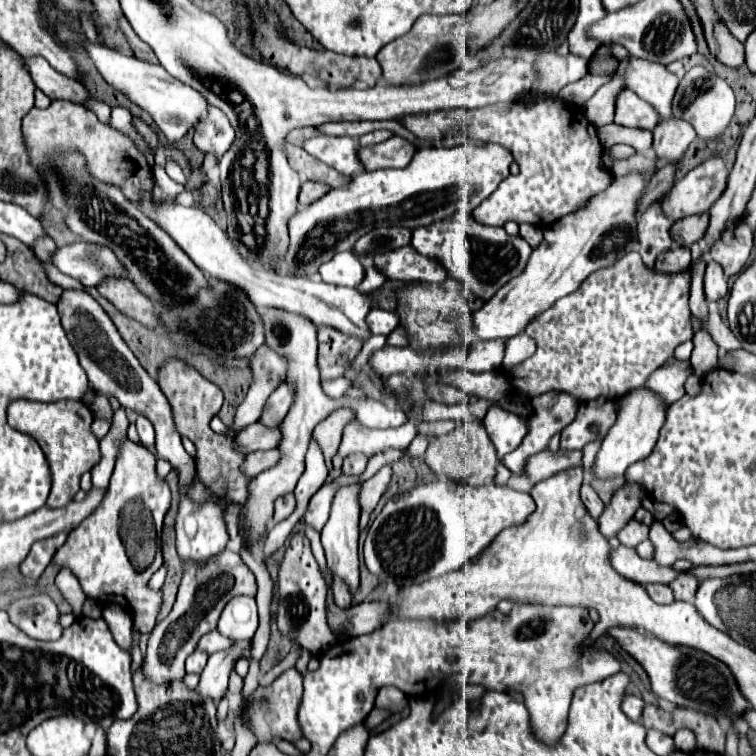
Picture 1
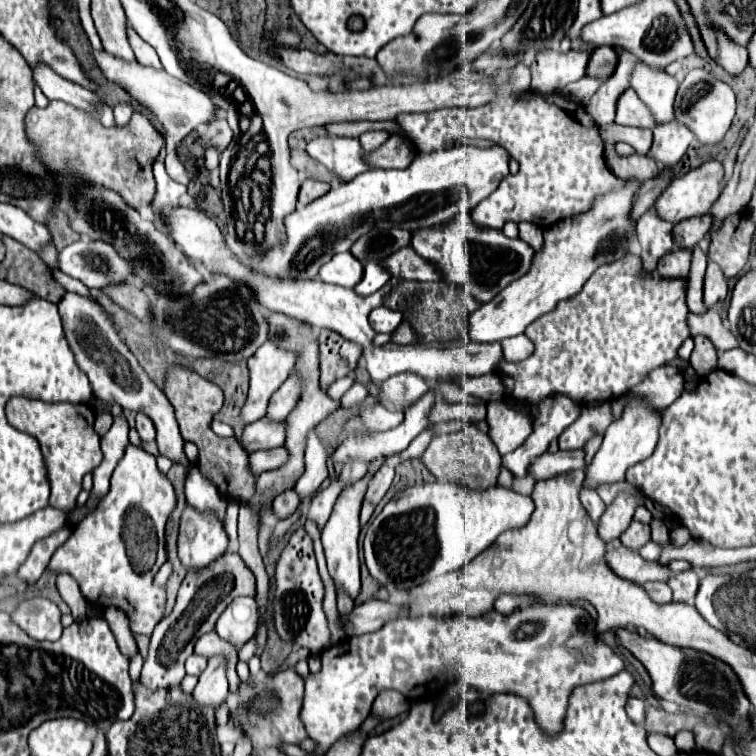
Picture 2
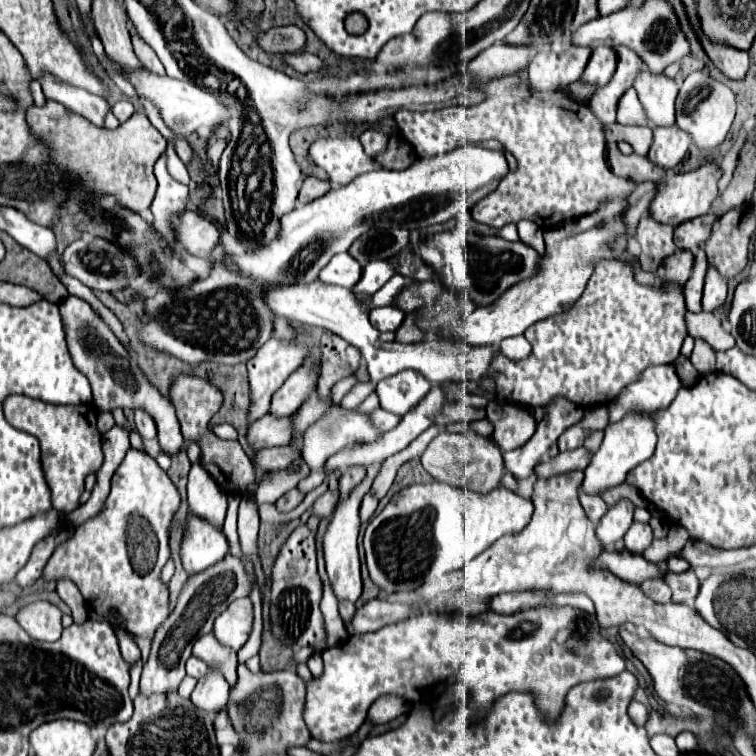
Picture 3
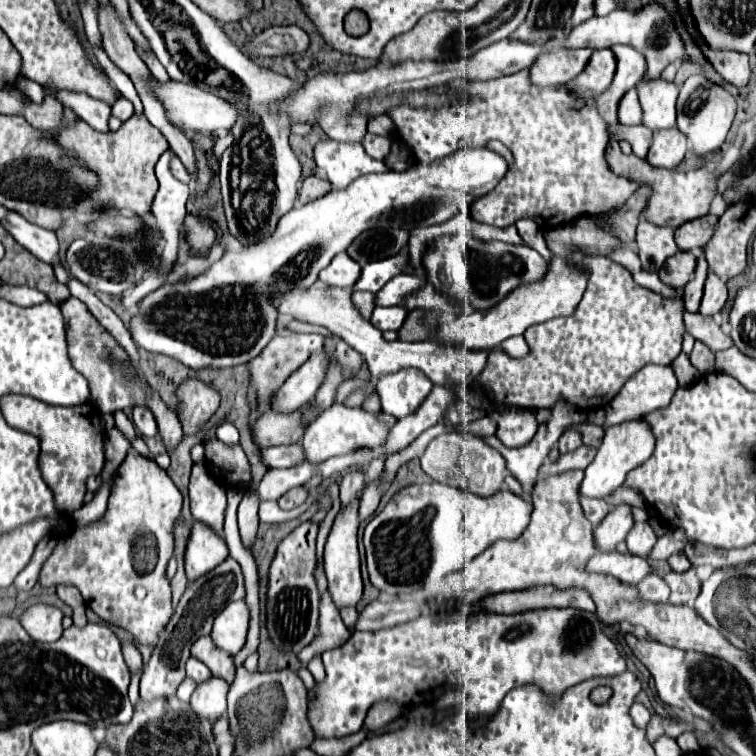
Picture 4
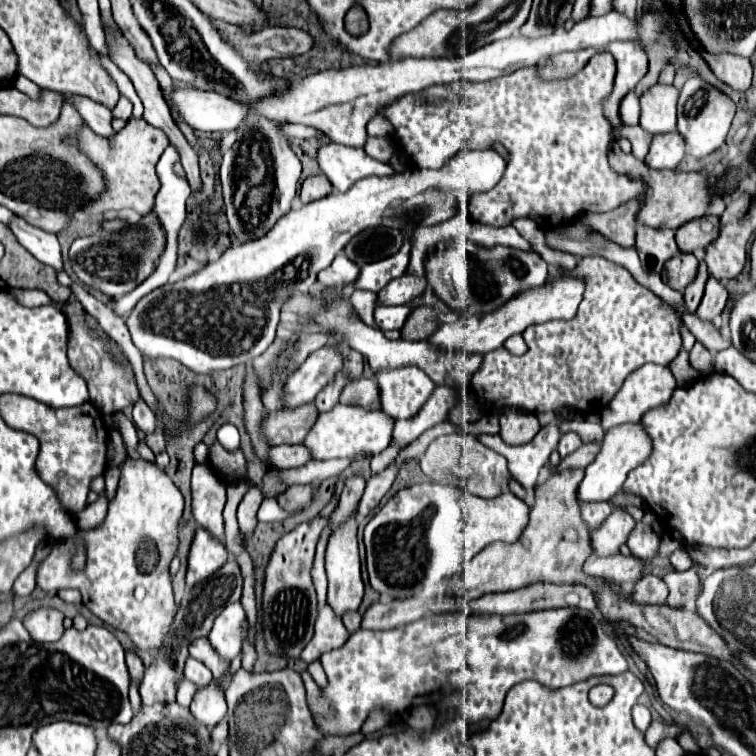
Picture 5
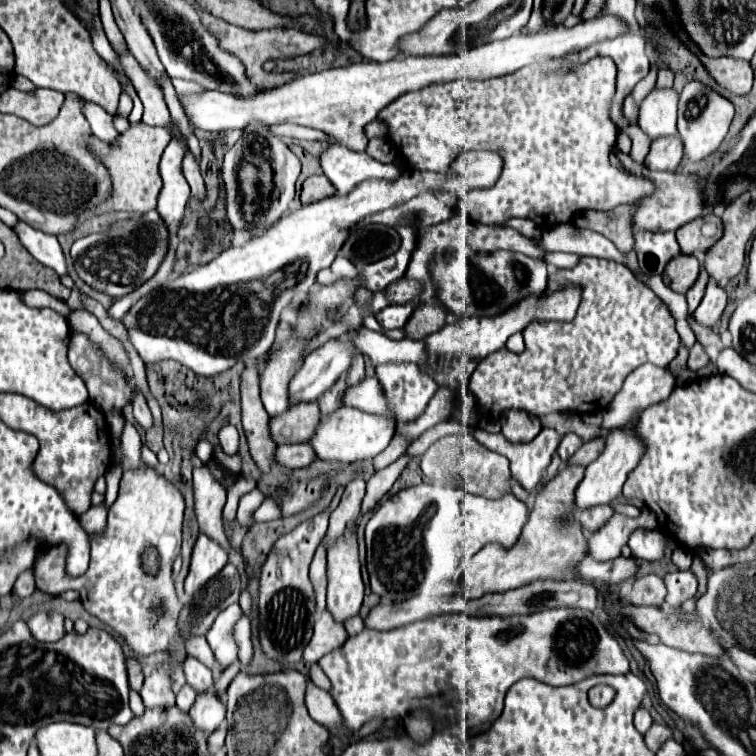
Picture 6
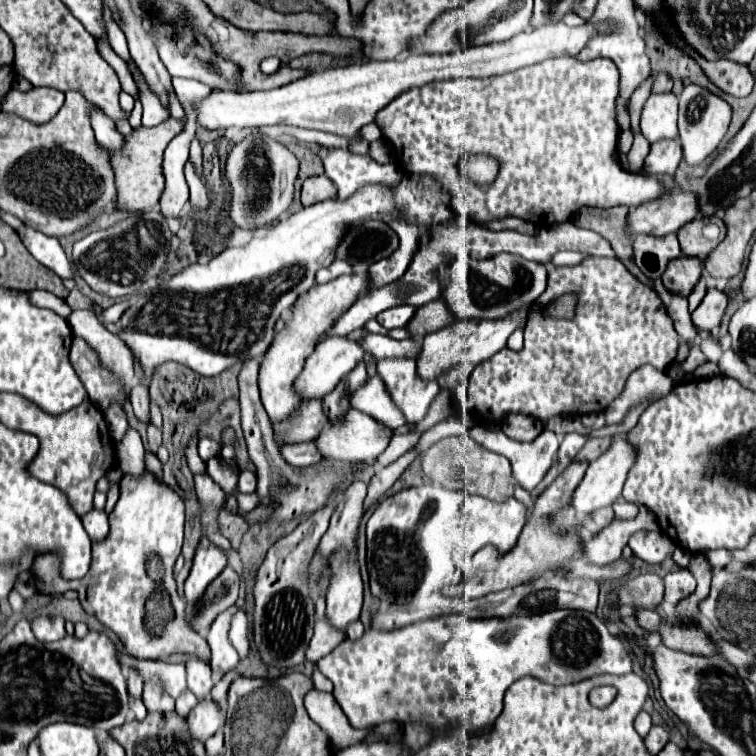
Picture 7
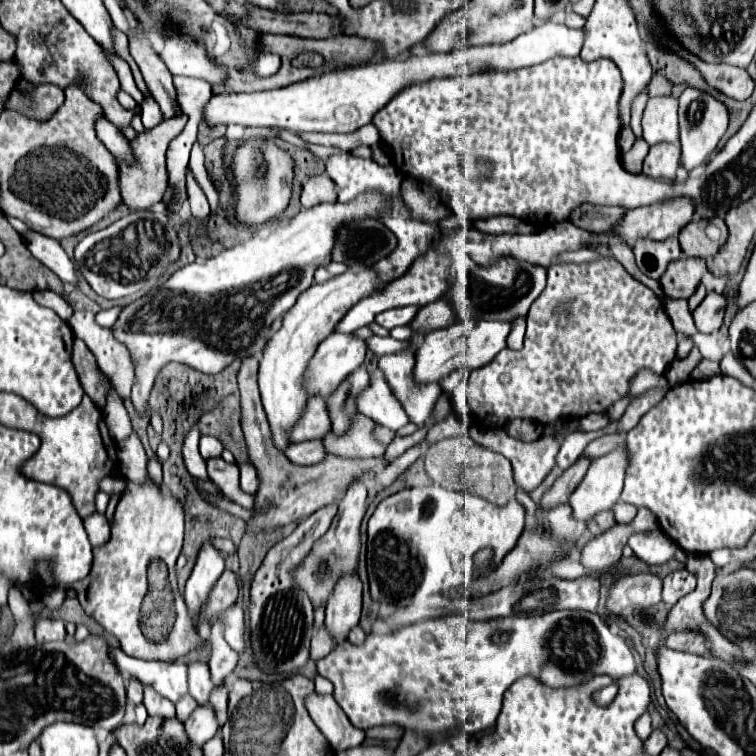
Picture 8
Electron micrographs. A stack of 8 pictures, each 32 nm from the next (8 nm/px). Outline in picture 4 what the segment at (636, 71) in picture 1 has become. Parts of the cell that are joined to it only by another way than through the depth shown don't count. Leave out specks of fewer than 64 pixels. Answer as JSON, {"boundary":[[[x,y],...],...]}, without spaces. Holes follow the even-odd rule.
{"boundary":[[[644,74],[636,84],[638,98],[644,110],[644,126],[650,130],[676,126],[676,98],[678,86],[664,78],[648,80]]]}

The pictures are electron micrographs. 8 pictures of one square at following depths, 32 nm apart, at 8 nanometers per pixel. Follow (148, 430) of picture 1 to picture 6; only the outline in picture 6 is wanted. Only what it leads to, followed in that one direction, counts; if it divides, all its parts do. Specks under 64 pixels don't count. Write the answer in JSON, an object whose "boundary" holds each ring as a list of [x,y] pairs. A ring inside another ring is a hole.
{"boundary":[[[136,392],[134,402],[131,402],[133,408],[133,416],[136,422],[141,425],[145,430],[151,428],[154,424],[153,417],[142,392]]]}

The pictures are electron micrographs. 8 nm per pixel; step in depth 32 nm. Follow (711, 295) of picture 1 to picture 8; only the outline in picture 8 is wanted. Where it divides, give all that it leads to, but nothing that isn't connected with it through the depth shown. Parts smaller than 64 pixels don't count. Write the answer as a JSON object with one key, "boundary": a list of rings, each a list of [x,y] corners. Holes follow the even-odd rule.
{"boundary":[[[708,292],[708,296],[702,300],[702,304],[692,312],[694,324],[698,332],[710,334],[722,326],[722,316],[726,308],[726,298],[724,294],[718,292]]]}

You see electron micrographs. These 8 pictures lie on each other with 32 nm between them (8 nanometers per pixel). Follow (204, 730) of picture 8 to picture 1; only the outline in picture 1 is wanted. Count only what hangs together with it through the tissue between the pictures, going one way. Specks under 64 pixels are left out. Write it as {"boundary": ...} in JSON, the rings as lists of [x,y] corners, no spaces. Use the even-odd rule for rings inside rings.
{"boundary":[[[238,640],[232,642],[232,646],[228,650],[220,650],[216,654],[212,654],[208,658],[208,664],[200,676],[200,684],[198,684],[198,692],[204,698],[212,698],[216,702],[220,702],[220,698],[226,694],[228,690],[228,680],[230,680],[230,672],[234,668],[234,664],[244,656],[244,652],[250,648],[252,640]]]}

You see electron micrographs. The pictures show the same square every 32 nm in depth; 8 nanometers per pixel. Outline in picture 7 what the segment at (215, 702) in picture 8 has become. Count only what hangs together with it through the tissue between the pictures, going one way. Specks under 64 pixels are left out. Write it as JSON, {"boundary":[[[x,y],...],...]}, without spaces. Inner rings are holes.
{"boundary":[[[237,668],[230,670],[227,672],[222,679],[215,684],[211,691],[212,699],[219,704],[220,708],[222,708],[222,717],[226,719],[227,712],[227,696],[228,690],[231,685],[232,680],[235,675],[237,676]]]}

